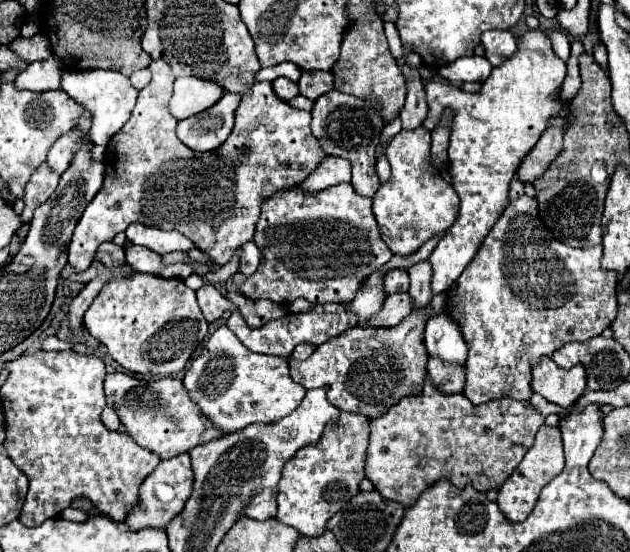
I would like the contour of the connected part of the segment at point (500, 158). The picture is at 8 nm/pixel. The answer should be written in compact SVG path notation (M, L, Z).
M528 30L522 36L516 36L516 40L518 50L510 56L510 60L504 60L500 66L492 68L492 76L484 80L480 92L456 92L456 86L434 80L428 80L424 86L428 116L422 126L426 130L434 130L440 124L446 108L452 108L454 112L452 162L448 172L460 198L456 222L446 230L430 254L430 264L434 268L434 294L448 290L462 274L466 264L476 256L482 240L496 224L496 216L500 216L502 208L506 208L510 202L508 186L518 164L538 142L548 118L562 112L568 126L570 112L566 110L566 104L558 100L558 92L566 76L566 64L554 56L550 40L540 30Z

